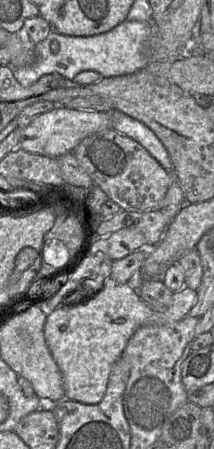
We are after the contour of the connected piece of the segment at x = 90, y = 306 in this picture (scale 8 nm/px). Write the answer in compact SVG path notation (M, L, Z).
M112 278L105 279L103 287L88 300L67 300L46 317L44 336L47 346L63 377L65 398L87 405L99 403L107 390L109 375L115 362L121 357L130 338L143 326L164 326L183 319L197 301L197 291L184 286L173 294L172 303L165 311L150 308L138 295L132 282L121 284Z

